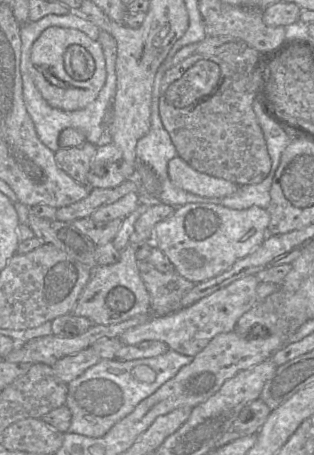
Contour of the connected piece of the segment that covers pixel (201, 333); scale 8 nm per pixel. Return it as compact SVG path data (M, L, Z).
M255 274L247 275L176 312L161 317L153 317L145 323L129 328L118 338L123 345L133 345L146 340L158 340L167 344L171 350L194 357L217 334L235 330L240 317L258 302L256 288L259 283Z

